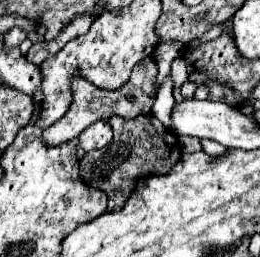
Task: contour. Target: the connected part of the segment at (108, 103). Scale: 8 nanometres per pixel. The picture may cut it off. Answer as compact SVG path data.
M144 58L142 62L138 62L132 70L130 80L122 86L122 90L102 90L96 88L94 84L90 84L84 78L74 78L72 80L72 90L74 90L74 102L70 106L70 110L64 114L64 118L60 118L58 122L54 122L50 128L44 130L44 140L50 146L58 146L64 144L76 136L80 136L90 124L98 122L98 120L108 120L110 116L122 116L122 118L136 118L140 114L150 114L154 98L156 98L156 62L154 58Z

